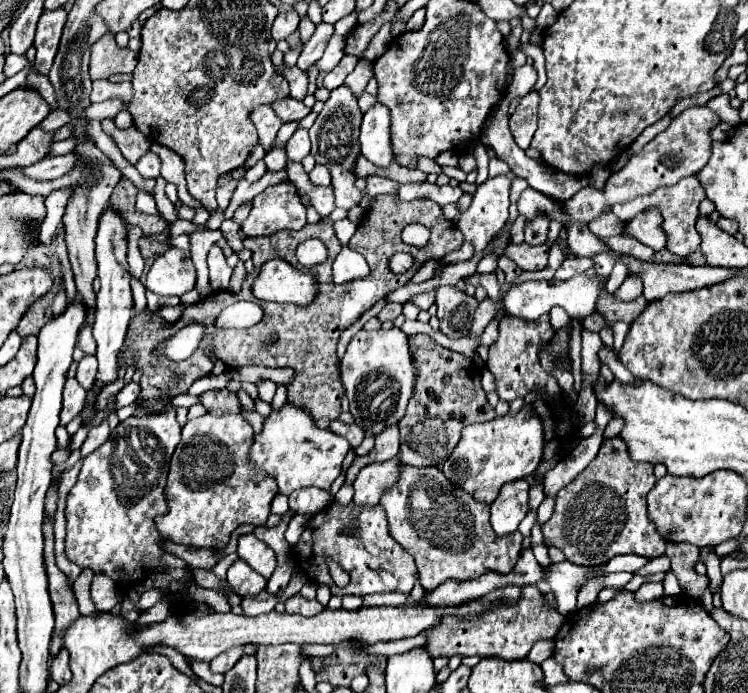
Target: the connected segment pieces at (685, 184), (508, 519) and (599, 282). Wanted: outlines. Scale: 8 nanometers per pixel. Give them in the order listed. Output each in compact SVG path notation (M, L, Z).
M691 176L691 178L683 178L677 186L657 188L651 196L643 196L639 200L633 200L633 202L627 202L627 204L615 204L615 208L611 208L611 210L615 212L615 216L619 216L623 222L627 222L635 214L657 206L663 214L663 228L667 232L667 250L677 254L679 258L687 258L699 248L699 242L701 242L699 234L695 230L695 222L697 222L697 216L699 216L697 208L699 208L699 202L703 198L705 198L705 192L703 192L699 180L695 176Z
M515 480L503 486L499 496L491 502L491 526L497 536L517 530L519 522L527 514L527 492L527 480Z
M579 274L579 276L573 276L569 280L555 280L555 278L551 278L551 280L527 280L527 282L511 286L505 292L505 296L503 296L505 312L511 316L517 316L517 318L523 318L523 320L537 320L539 316L549 314L551 308L561 306L571 318L585 320L589 314L593 314L595 300L597 300L599 290L605 282L607 280L603 276L597 276L597 274L593 274L593 276Z

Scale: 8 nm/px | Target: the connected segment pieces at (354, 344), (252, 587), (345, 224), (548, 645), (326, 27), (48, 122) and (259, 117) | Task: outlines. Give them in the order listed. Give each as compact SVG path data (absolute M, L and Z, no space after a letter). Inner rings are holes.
M381 328L375 332L359 330L351 338L341 360L341 382L351 404L351 414L359 428L377 434L385 426L397 424L403 418L415 382L407 334L401 328Z
M237 558L227 570L227 582L231 590L237 592L239 596L255 596L263 592L267 586L267 580L259 576L251 566L247 566L245 560L241 558Z
M337 220L335 224L335 234L337 234L337 238L343 242L343 246L349 242L349 238L355 234L355 230L357 230L357 226L353 224L353 222L349 222L349 220Z
M539 640L533 648L531 648L531 652L529 652L529 660L531 662L535 662L535 664L541 664L543 660L547 660L549 656L553 654L553 640Z
M319 24L317 30L315 30L315 34L311 36L311 40L303 46L303 52L299 56L297 66L301 70L307 70L311 64L315 64L323 56L323 52L325 52L327 42L329 42L331 36L333 36L333 26L331 24Z
M56 109L41 122L41 127L46 132L54 132L66 125L71 119L67 110Z
M263 106L263 108L255 108L255 112L251 114L251 120L259 132L259 144L269 150L275 142L275 136L279 132L279 128L283 126L283 120L275 114L275 110L271 106Z

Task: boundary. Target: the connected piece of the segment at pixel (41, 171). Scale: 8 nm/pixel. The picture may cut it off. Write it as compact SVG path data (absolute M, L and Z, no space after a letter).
M65 154L65 156L55 156L55 158L45 158L45 160L39 160L35 166L27 166L27 168L17 168L23 176L27 178L33 178L33 180L53 180L53 178L59 178L63 176L65 172L69 172L69 168L77 164L77 156L75 154Z

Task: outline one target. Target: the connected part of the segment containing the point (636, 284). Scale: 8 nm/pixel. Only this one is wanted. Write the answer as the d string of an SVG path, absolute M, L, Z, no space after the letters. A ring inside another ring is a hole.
M627 276L627 280L621 284L621 300L633 300L641 294L641 280L637 276Z

